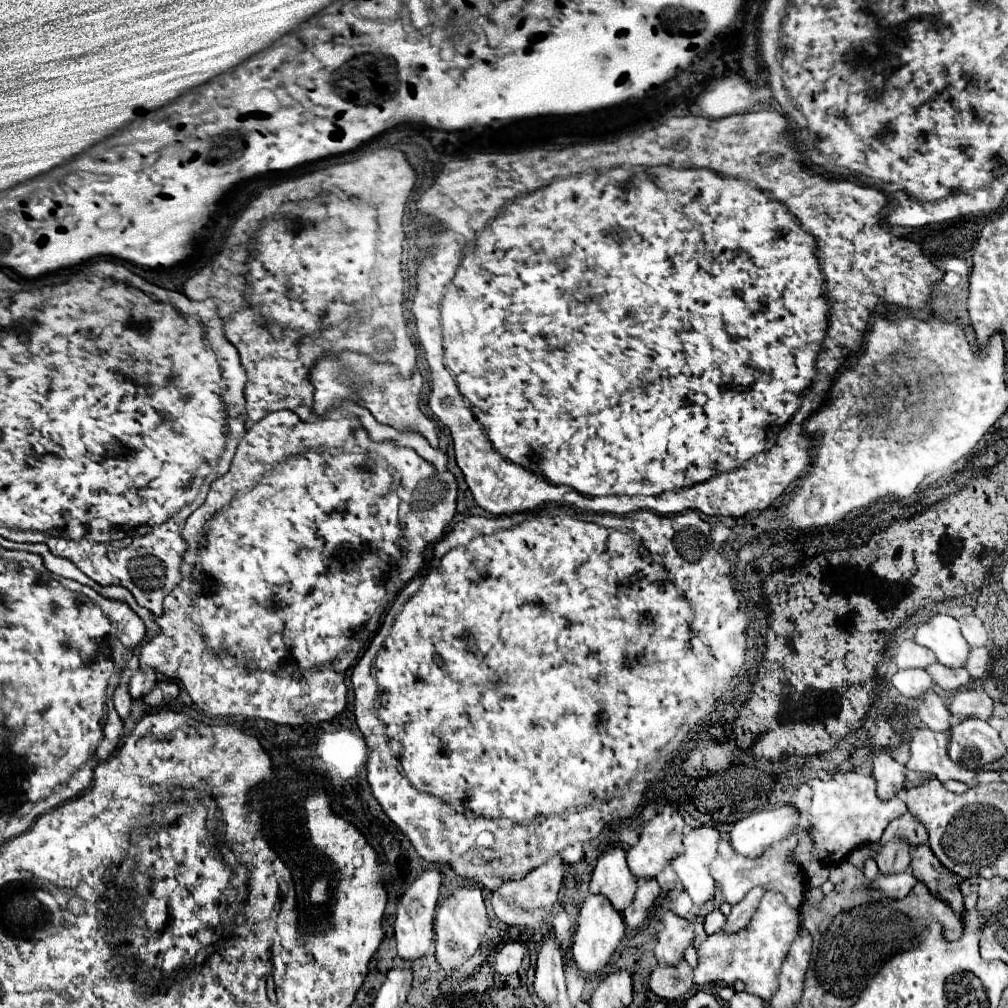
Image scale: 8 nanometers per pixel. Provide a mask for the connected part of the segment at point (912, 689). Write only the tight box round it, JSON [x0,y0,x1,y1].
[892,669,934,699]

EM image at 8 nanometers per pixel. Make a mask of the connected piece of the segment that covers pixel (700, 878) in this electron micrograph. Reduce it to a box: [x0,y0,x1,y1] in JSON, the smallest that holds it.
[672,827,720,907]

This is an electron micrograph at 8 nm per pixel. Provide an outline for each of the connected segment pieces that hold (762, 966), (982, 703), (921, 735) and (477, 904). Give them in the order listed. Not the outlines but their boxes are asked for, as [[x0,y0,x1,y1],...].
[[694,891,800,1001],[948,689,992,721],[906,729,975,786],[434,885,488,971]]

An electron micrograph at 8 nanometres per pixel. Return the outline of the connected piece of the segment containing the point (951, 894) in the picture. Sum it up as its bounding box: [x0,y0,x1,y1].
[910,845,964,915]

